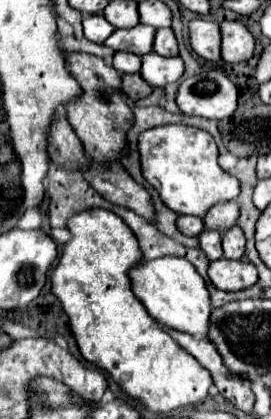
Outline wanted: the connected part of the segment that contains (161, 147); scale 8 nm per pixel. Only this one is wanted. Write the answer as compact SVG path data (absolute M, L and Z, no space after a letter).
M162 125L162 127L142 131L140 137L138 137L138 153L140 153L142 177L156 189L162 203L178 215L198 215L198 217L202 217L212 205L232 201L240 193L238 179L224 173L220 169L218 161L216 161L218 159L218 147L216 147L212 135L208 135L202 129L188 127L188 125Z

